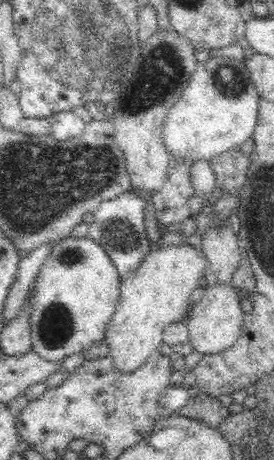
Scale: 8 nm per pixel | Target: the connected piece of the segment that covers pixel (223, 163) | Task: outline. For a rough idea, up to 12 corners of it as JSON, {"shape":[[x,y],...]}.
{"shape":[[228,149],[209,160],[222,193],[240,192],[249,157]]}

